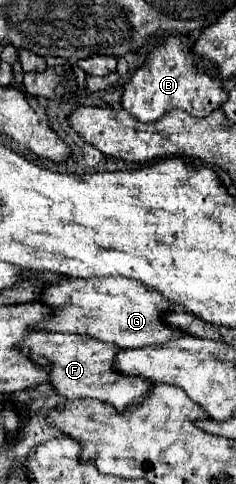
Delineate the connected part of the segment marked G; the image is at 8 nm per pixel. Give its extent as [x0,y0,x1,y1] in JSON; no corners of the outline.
[40,278,186,348]

